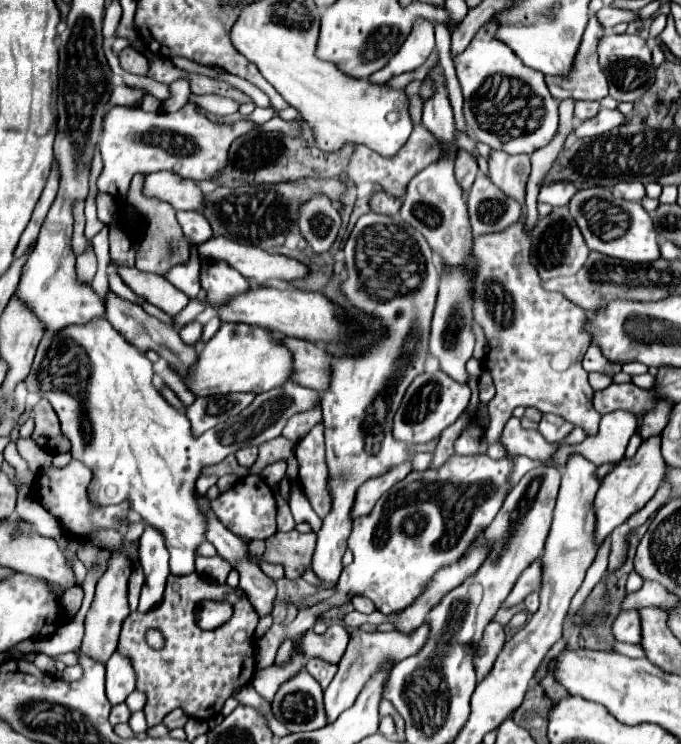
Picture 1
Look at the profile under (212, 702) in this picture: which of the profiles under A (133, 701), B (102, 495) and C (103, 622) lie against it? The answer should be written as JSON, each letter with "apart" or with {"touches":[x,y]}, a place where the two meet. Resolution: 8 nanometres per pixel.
{"A":{"touches":[145,697]},"B":{"touches":[183,575]},"C":{"touches":[120,631]}}

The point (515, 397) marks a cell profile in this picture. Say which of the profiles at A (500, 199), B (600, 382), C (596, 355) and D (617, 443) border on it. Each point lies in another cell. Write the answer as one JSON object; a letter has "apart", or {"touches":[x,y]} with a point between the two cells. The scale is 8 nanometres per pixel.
{"A":{"touches":[506,196]},"B":{"touches":[589,383]},"C":{"touches":[582,359]},"D":{"touches":[598,428]}}

